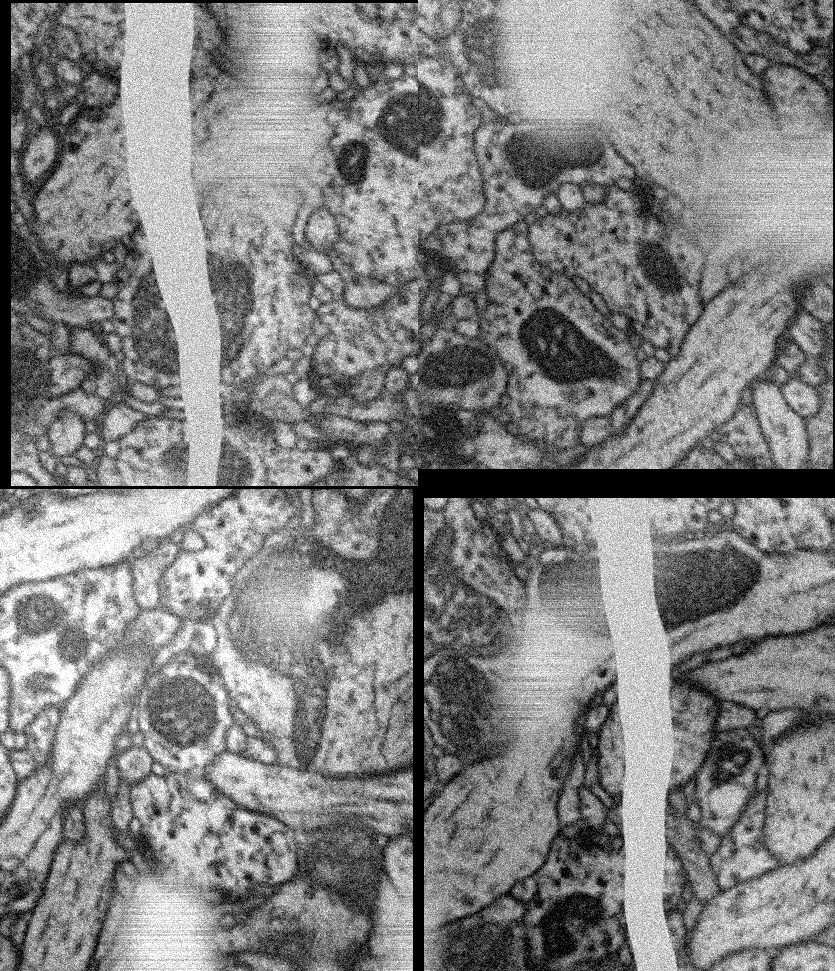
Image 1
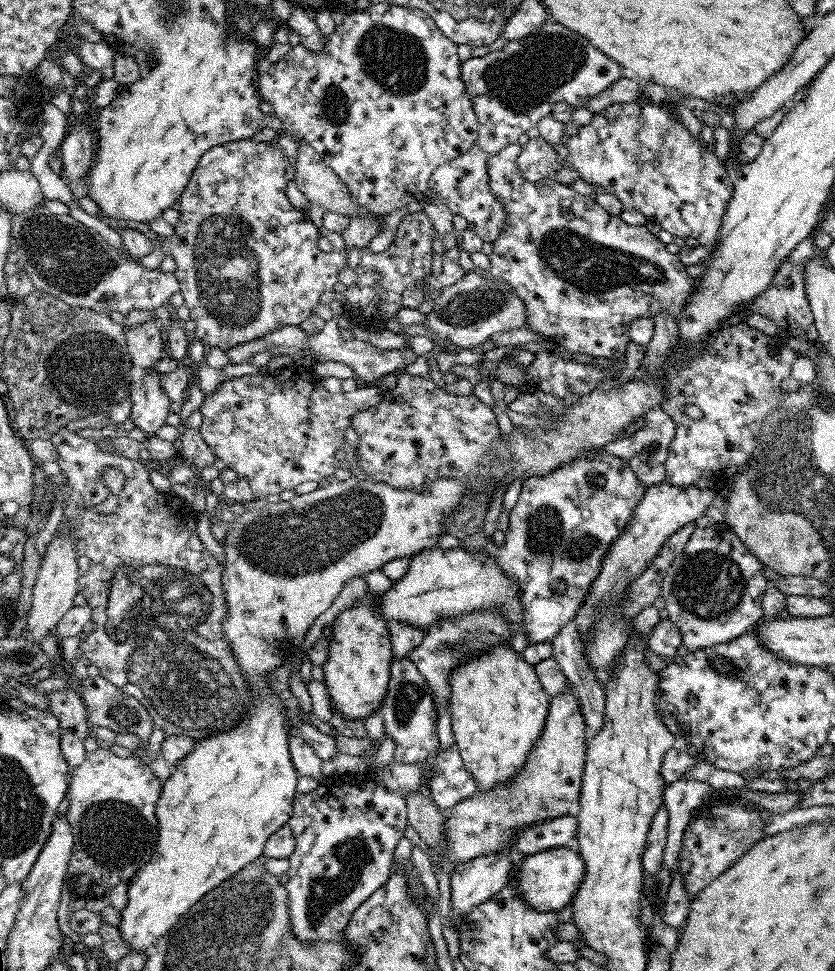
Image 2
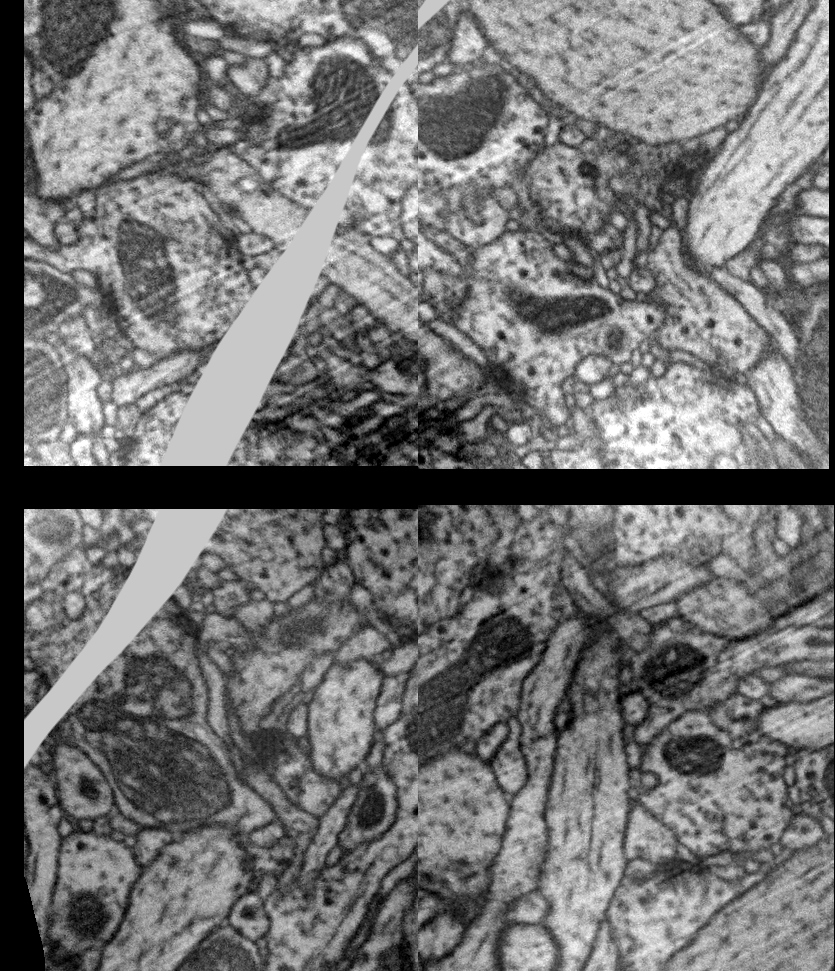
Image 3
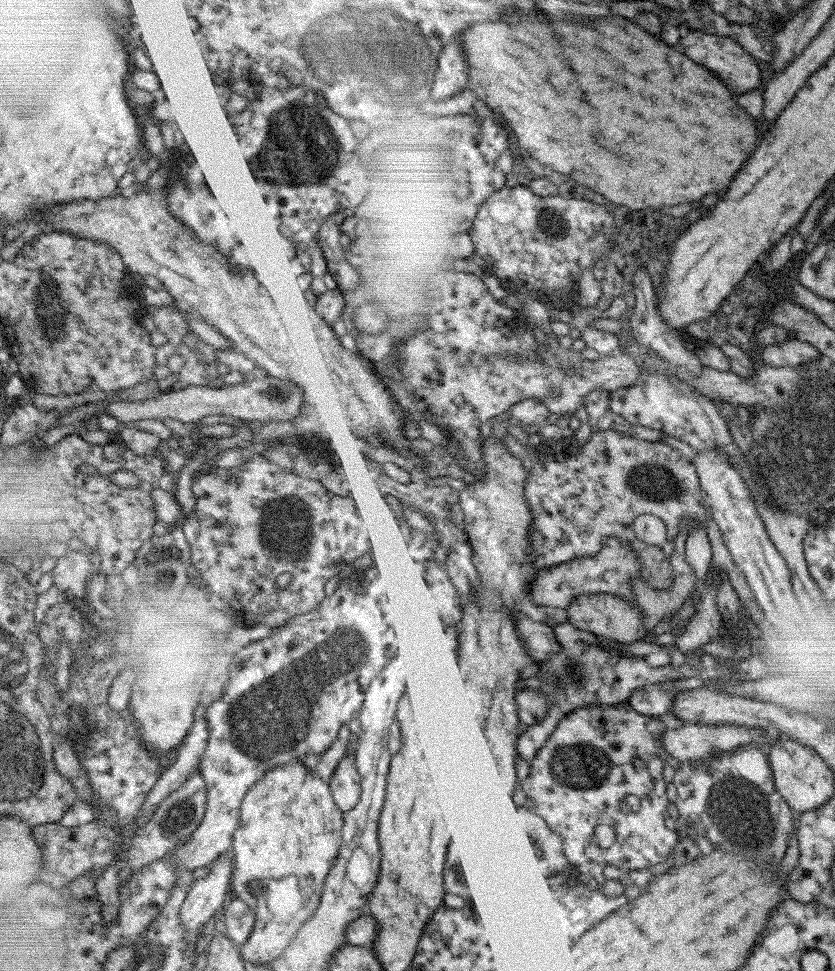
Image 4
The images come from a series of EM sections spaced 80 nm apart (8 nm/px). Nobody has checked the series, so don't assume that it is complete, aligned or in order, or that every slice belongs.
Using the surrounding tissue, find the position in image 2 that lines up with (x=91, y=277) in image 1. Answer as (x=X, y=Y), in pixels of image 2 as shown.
(x=149, y=253)

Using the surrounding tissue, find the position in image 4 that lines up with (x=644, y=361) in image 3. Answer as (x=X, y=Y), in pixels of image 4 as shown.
(x=581, y=417)

